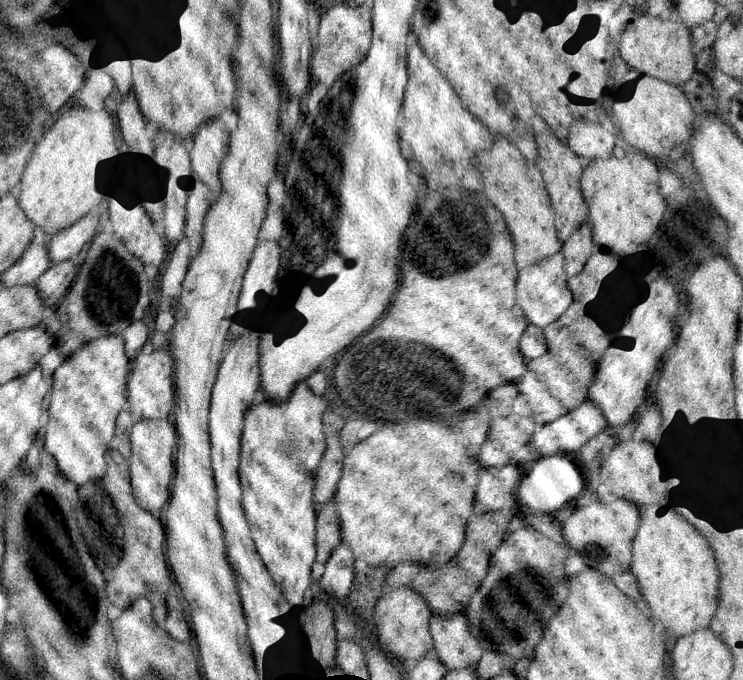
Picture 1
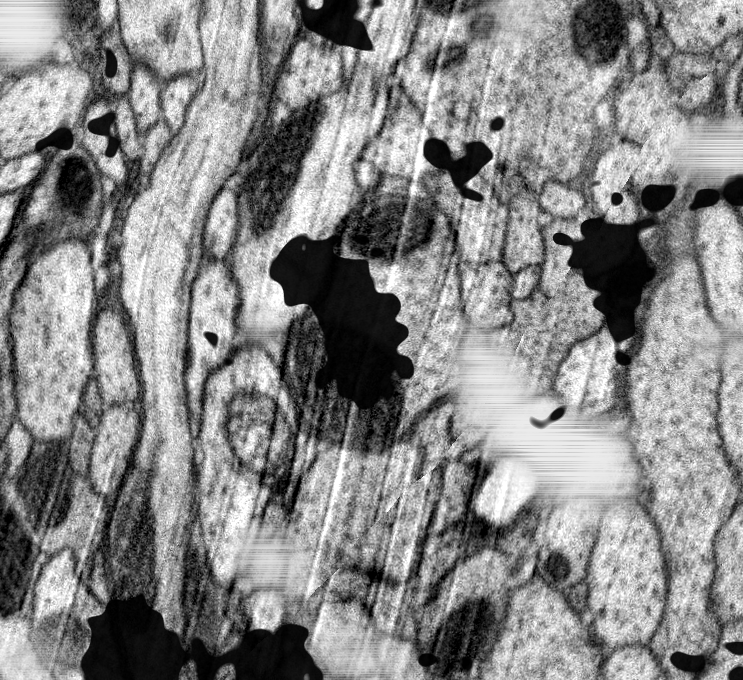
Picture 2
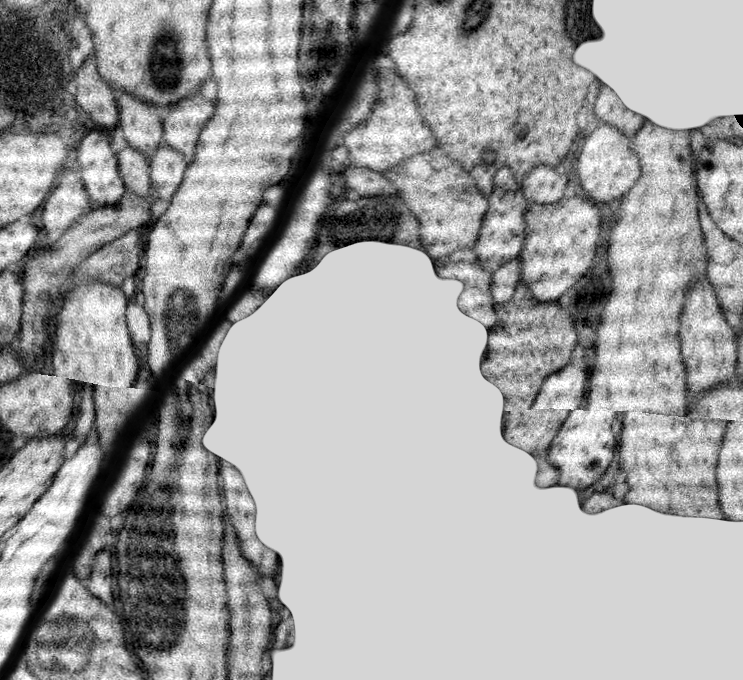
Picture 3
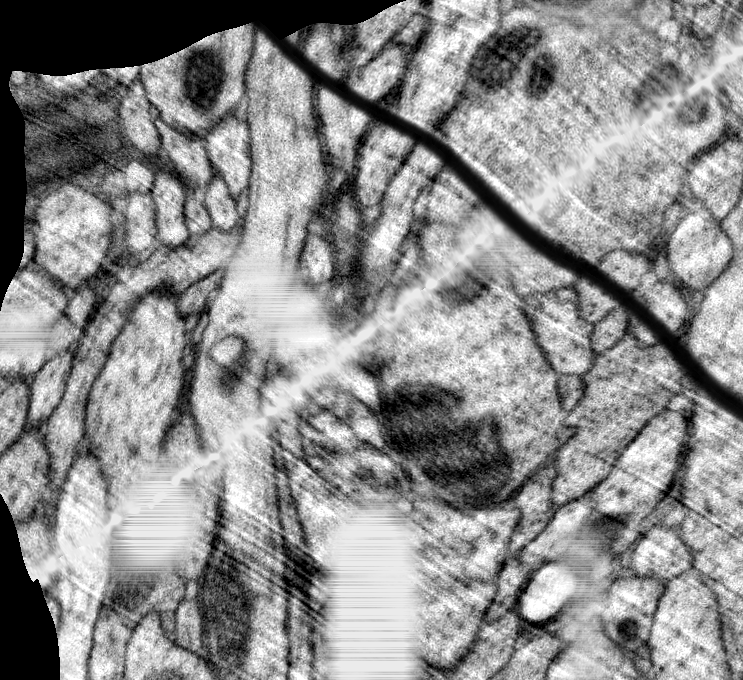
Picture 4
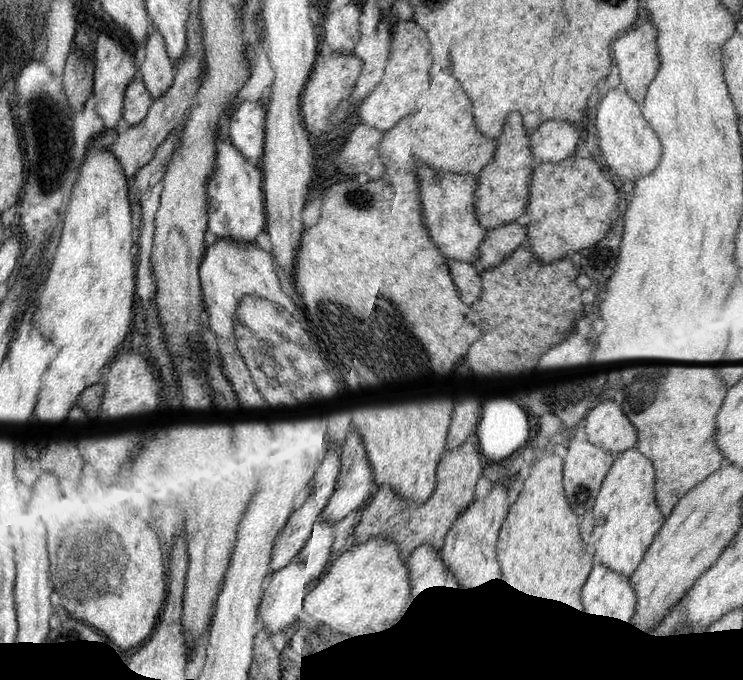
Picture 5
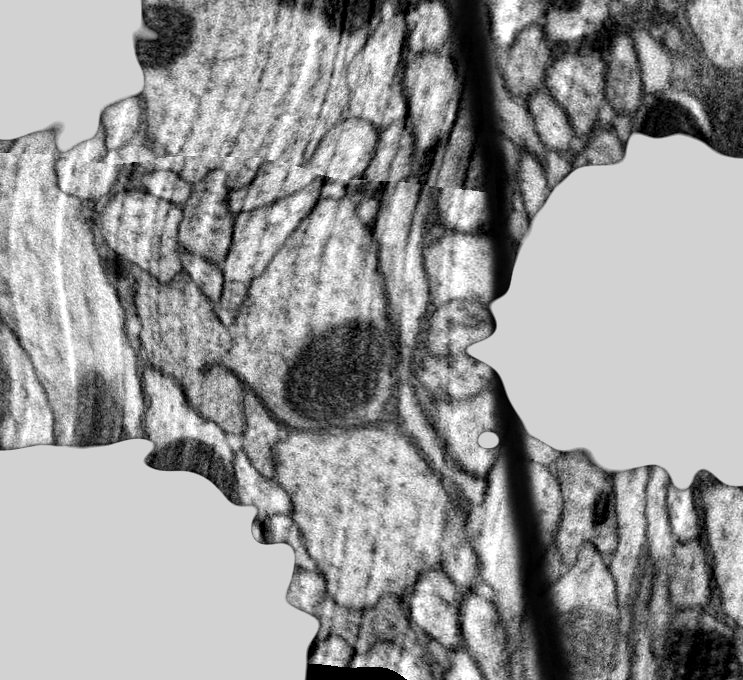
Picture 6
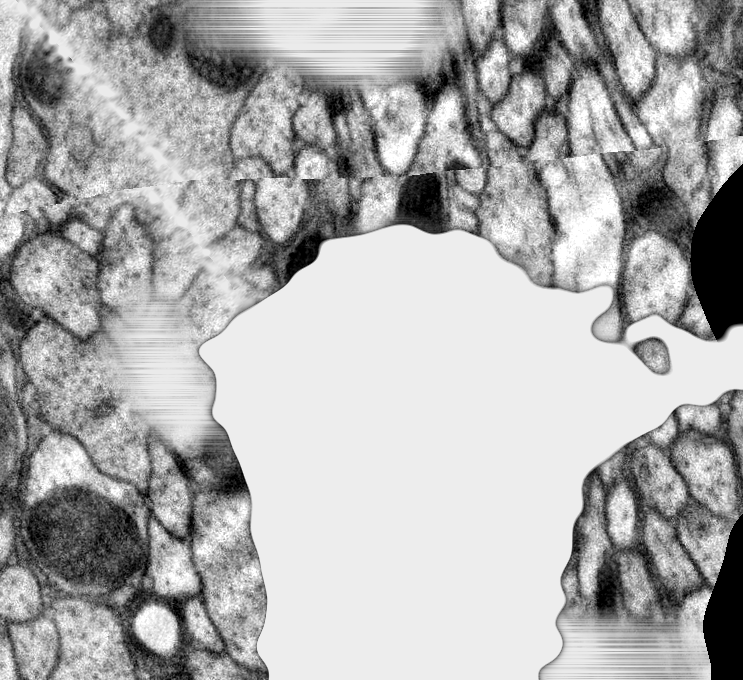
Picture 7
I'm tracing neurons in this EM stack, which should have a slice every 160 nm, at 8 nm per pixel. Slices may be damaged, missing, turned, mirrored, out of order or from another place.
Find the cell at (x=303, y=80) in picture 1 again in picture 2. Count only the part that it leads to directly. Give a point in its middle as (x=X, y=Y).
(x=279, y=21)

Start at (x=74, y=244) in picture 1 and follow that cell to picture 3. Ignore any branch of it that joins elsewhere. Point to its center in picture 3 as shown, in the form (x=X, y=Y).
(x=14, y=242)

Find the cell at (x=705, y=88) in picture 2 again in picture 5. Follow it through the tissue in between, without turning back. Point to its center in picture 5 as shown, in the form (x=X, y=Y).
(x=637, y=57)

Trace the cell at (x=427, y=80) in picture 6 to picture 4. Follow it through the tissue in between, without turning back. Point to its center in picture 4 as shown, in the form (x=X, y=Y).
(x=385, y=149)

